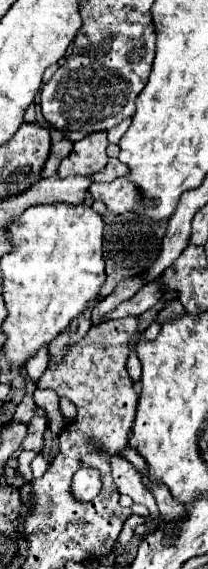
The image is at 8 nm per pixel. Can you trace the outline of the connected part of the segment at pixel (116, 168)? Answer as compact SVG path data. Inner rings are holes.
M109 159L107 167L105 167L103 171L99 171L99 175L93 175L91 179L109 183L109 181L113 181L113 179L117 179L117 177L125 177L127 173L129 173L129 169L127 169L119 159Z

